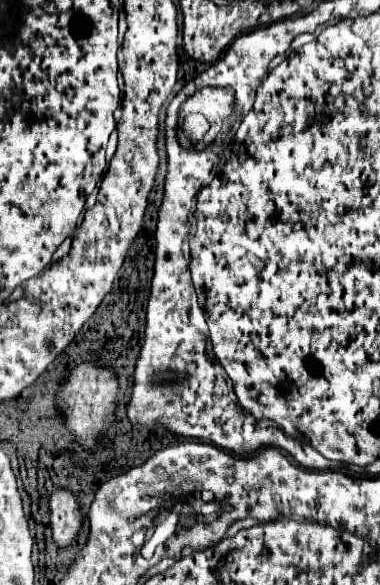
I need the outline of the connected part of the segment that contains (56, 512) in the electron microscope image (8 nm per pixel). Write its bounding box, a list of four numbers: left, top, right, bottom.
[51,490,83,548]

